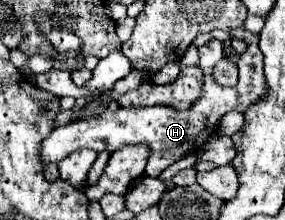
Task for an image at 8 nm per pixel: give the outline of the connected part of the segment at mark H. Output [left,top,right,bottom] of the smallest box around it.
[42,28,264,178]

